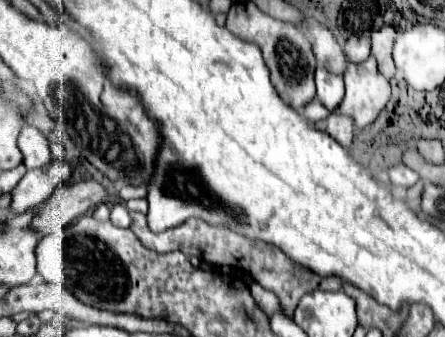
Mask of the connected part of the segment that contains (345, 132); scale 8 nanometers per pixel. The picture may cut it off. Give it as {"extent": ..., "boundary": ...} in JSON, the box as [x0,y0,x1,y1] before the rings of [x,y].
{"extent":[314,113,354,149],"boundary":[[[330,113],[328,119],[318,121],[314,127],[318,127],[318,131],[326,131],[328,135],[332,135],[332,139],[342,143],[342,147],[350,149],[350,145],[352,145],[352,131],[354,131],[354,123],[352,123],[350,117]]]}

